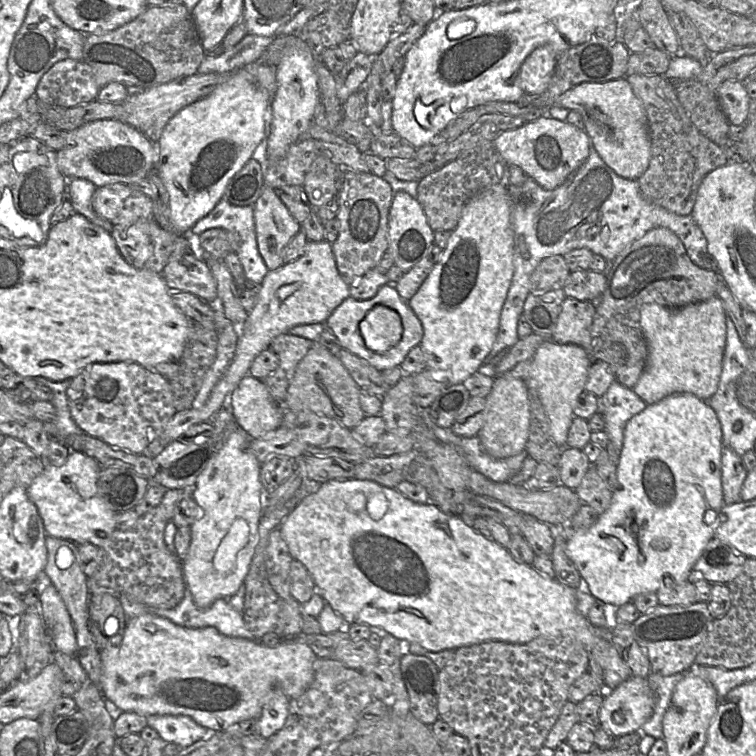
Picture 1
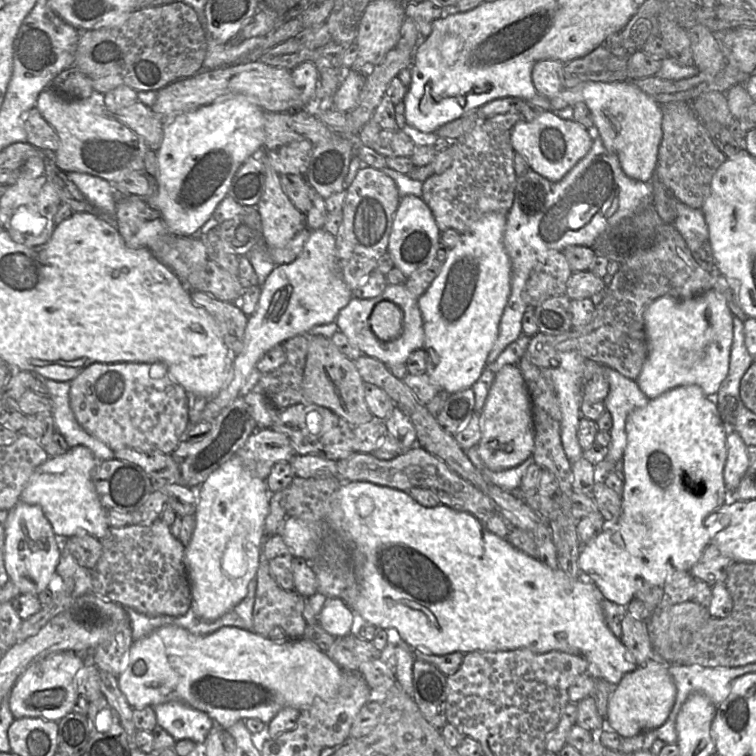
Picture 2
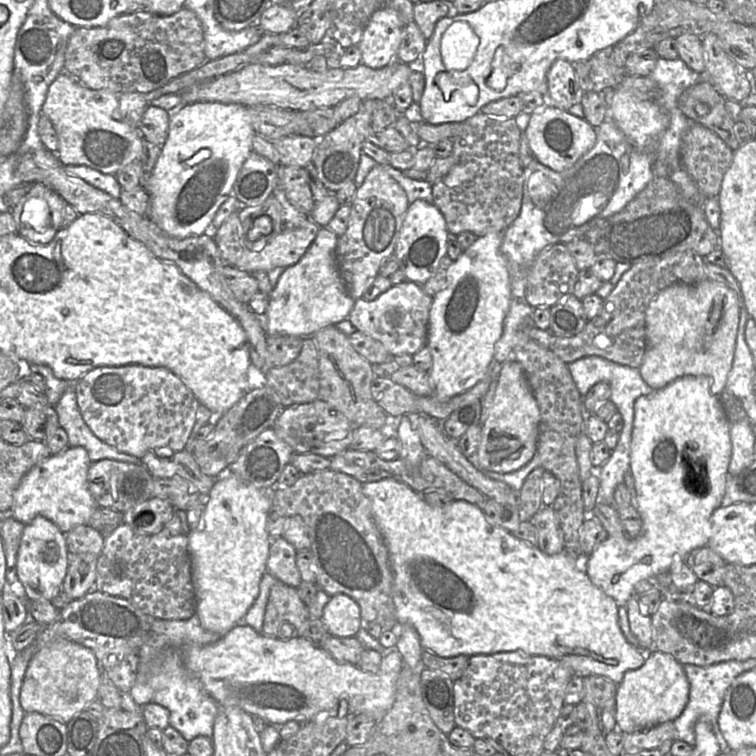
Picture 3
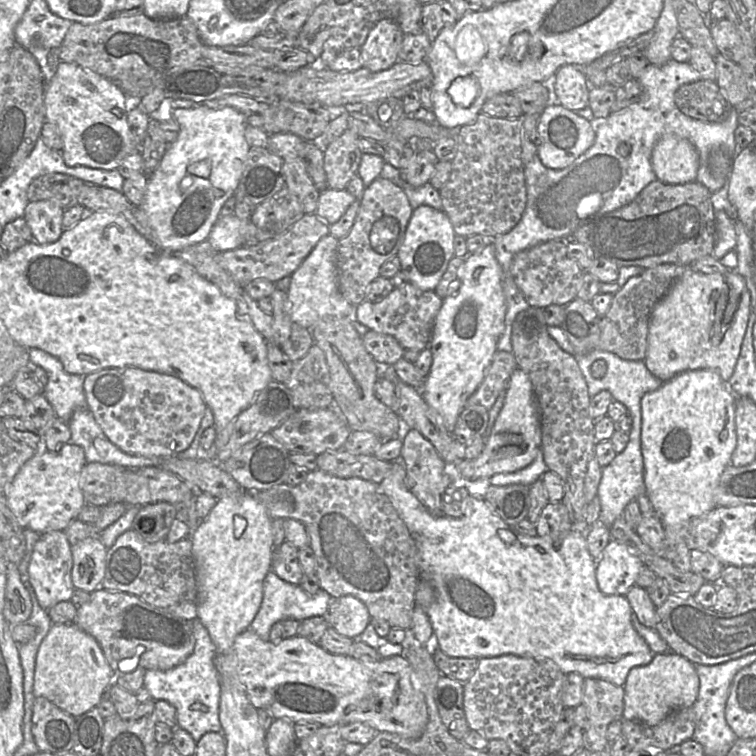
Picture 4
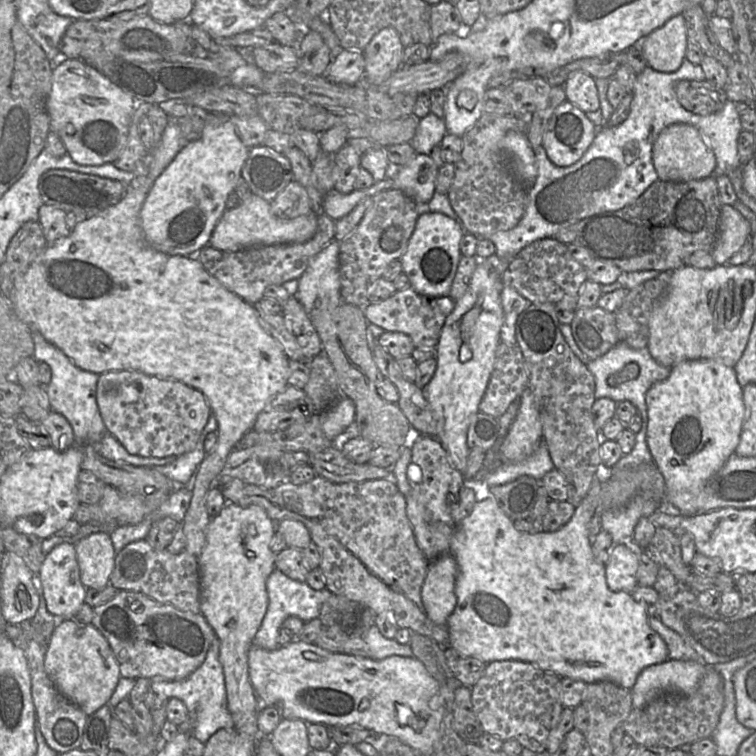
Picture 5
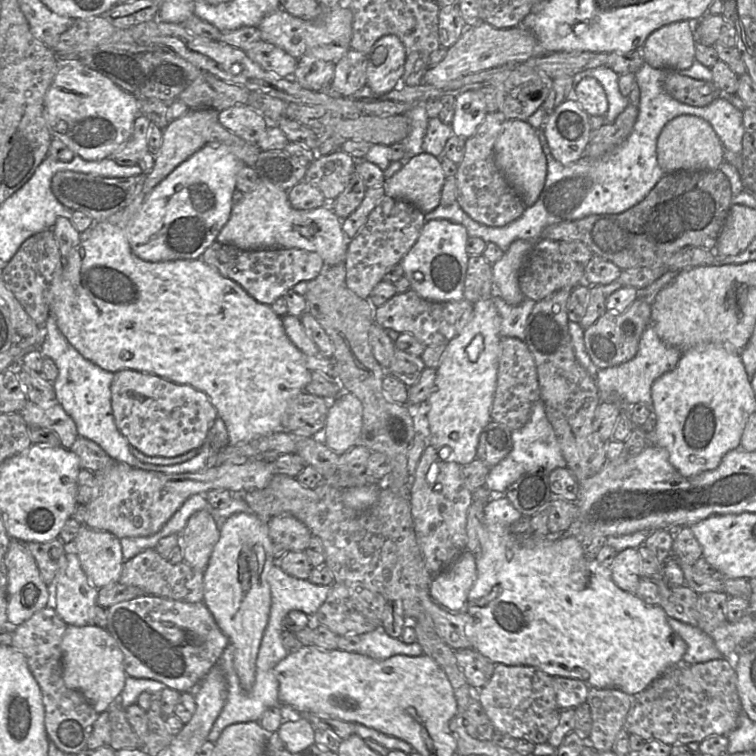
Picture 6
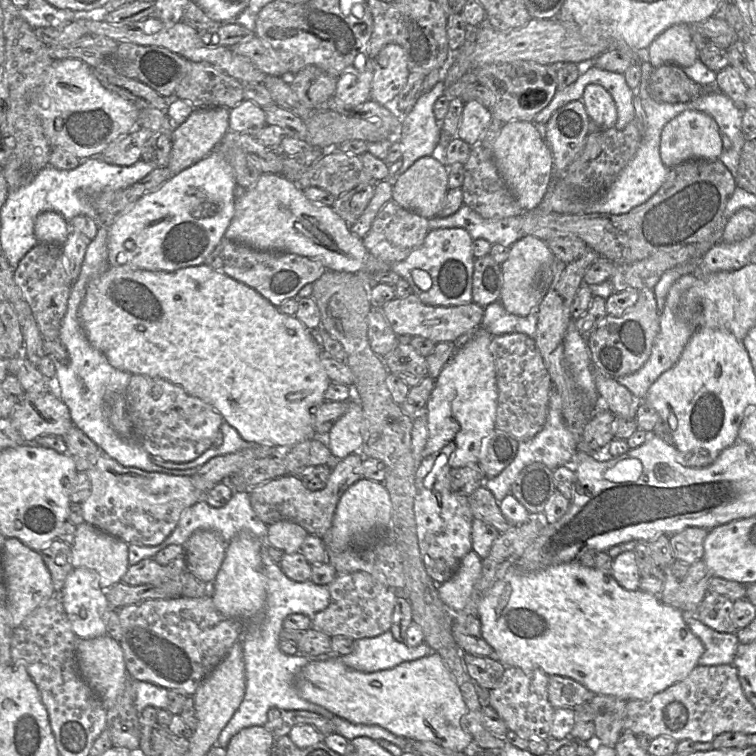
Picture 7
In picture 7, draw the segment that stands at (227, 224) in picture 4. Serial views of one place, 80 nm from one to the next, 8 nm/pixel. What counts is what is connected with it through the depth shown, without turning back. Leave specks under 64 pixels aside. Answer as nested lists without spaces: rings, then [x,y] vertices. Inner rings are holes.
[[[262,173],[244,196],[236,201],[235,213],[224,237],[256,250],[290,252],[318,259],[328,270],[356,273],[367,262],[369,252],[362,239],[354,235],[349,227],[331,206],[316,205],[308,200],[303,188],[294,181],[280,174]]]

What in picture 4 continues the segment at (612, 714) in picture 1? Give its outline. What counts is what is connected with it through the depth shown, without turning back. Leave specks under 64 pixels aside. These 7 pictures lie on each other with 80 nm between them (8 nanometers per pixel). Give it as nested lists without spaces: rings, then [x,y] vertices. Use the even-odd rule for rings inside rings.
[[[672,651],[656,653],[652,661],[632,668],[624,688],[623,720],[635,720],[655,726],[669,714],[692,707],[699,692],[699,677],[695,665],[685,657]]]

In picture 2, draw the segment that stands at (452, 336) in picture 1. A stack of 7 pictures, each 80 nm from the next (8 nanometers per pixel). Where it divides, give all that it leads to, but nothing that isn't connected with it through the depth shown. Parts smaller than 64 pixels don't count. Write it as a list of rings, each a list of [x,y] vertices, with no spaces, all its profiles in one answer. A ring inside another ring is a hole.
[[[490,212],[474,222],[470,230],[468,232],[464,232],[459,242],[448,252],[439,274],[433,280],[431,285],[420,297],[418,297],[418,306],[422,314],[424,327],[423,349],[427,355],[426,373],[429,375],[431,381],[446,393],[454,393],[472,387],[472,385],[478,380],[480,375],[485,370],[487,366],[487,357],[497,340],[501,316],[507,304],[511,289],[511,261],[503,243],[506,217],[507,215],[503,213]]]

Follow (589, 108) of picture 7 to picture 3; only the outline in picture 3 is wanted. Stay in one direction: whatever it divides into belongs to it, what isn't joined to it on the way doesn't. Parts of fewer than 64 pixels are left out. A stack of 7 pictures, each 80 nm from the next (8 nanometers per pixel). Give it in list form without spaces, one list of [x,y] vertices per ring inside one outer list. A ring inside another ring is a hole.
[[[561,59],[556,60],[547,73],[547,88],[553,101],[551,106],[565,111],[580,104],[585,93],[577,80],[574,64]]]

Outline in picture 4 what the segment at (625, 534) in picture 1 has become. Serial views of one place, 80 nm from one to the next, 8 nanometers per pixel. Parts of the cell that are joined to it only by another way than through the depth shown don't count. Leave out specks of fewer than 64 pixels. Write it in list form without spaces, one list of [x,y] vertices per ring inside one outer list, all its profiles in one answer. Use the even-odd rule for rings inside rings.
[[[708,369],[688,370],[676,375],[669,381],[664,381],[663,385],[657,390],[646,393],[641,399],[641,412],[641,451],[644,464],[645,494],[662,521],[666,535],[666,546],[676,547],[681,541],[686,541],[688,545],[688,537],[690,535],[692,522],[694,520],[699,520],[716,507],[715,492],[720,477],[725,468],[730,464],[731,456],[737,445],[735,424],[736,395],[727,381],[724,381],[717,372]],[[613,539],[608,543],[596,564],[596,579],[599,589],[606,595],[624,595],[635,586],[641,568],[644,566],[639,557],[631,553],[629,547]]]

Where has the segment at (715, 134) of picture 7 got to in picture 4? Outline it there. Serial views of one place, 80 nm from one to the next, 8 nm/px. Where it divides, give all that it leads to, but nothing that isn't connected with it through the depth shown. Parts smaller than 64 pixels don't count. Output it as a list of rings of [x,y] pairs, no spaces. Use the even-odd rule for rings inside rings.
[[[664,135],[657,141],[651,162],[657,179],[669,184],[696,181],[700,165],[695,146],[677,135]]]

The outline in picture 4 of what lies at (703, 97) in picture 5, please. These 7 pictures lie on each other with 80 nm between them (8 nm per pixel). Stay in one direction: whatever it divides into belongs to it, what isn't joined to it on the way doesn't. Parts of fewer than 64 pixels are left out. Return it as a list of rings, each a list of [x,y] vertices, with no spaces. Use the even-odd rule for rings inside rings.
[[[701,79],[680,86],[675,103],[686,116],[714,123],[726,120],[732,108],[714,80]]]

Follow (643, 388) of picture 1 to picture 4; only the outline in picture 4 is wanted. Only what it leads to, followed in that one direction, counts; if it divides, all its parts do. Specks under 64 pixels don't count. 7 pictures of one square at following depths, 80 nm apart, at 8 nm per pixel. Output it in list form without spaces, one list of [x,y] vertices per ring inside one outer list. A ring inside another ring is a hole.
[[[687,269],[654,306],[649,318],[647,369],[662,381],[669,381],[688,370],[708,369],[728,381],[735,370],[751,312],[751,294],[745,278],[736,271],[704,274]]]

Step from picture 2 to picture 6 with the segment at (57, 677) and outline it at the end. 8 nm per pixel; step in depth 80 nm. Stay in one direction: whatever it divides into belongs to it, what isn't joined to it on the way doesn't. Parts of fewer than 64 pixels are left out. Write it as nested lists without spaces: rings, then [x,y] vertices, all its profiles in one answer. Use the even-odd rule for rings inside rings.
[[[68,625],[62,638],[61,650],[65,685],[83,694],[97,713],[108,710],[123,690],[128,676],[124,669],[123,653],[112,635],[96,625]]]

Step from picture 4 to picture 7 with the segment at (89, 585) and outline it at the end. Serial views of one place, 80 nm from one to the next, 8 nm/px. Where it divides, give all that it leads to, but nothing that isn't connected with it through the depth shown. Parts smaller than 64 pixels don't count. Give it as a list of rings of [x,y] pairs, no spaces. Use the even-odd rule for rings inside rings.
[[[84,522],[76,528],[72,564],[95,573],[99,587],[105,591],[122,582],[130,566],[128,543]]]

